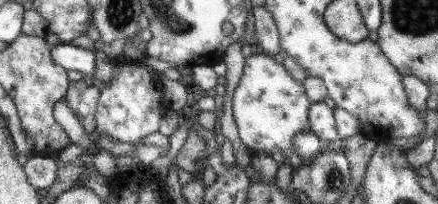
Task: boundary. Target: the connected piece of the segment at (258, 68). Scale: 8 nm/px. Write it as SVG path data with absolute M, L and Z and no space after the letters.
M254 52L246 57L243 74L232 98L239 138L250 148L252 156L264 152L278 163L290 163L294 172L302 168L304 161L294 153L293 139L296 134L311 129L309 115L312 103L303 82L296 82L274 56Z

